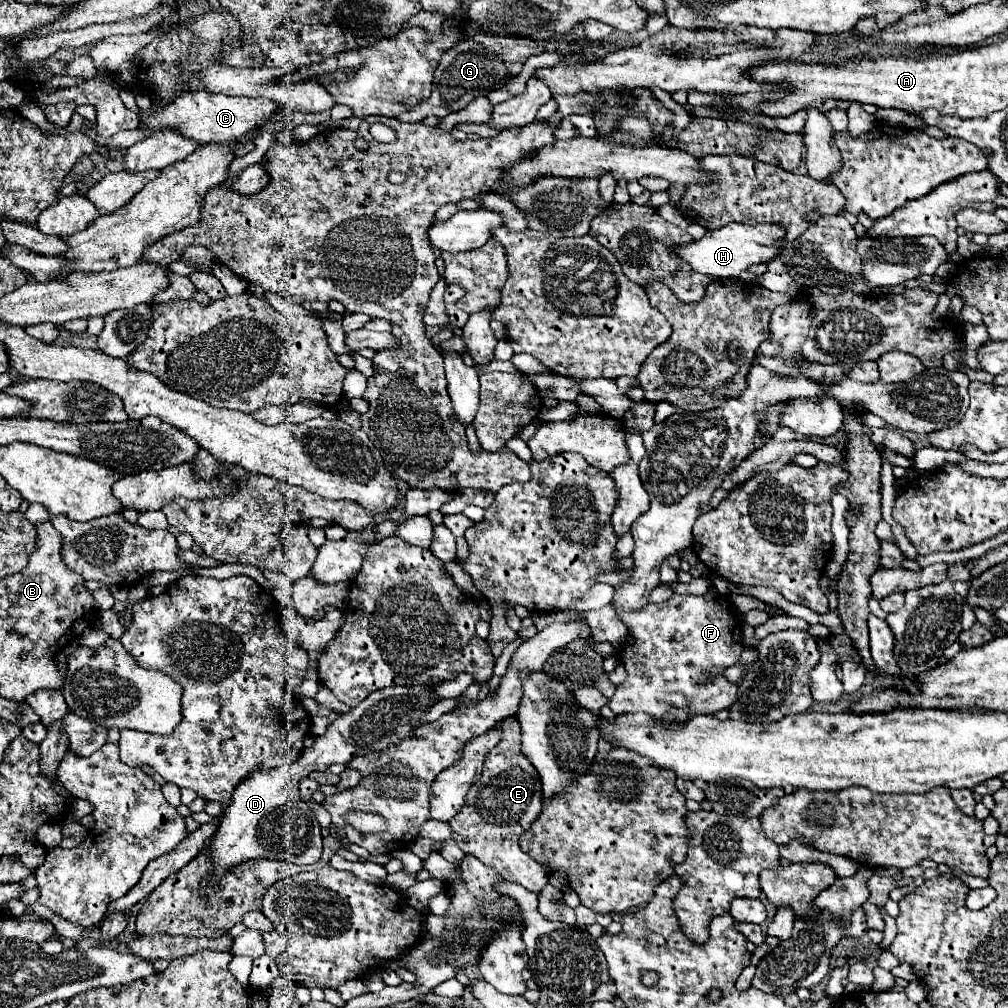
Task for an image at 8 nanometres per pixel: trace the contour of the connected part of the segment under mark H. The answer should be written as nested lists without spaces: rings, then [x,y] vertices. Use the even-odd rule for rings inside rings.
[[[728,224],[724,228],[706,232],[702,240],[674,246],[672,250],[694,272],[700,272],[700,274],[706,274],[712,278],[736,278],[748,266],[776,258],[778,256],[776,240],[782,236],[784,236],[784,230],[780,230],[780,226],[776,226],[776,224],[756,224],[756,226]]]

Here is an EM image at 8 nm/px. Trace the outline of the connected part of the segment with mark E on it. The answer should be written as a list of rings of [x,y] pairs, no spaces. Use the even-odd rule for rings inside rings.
[[[514,716],[504,718],[502,720],[502,740],[490,750],[488,758],[484,760],[484,772],[480,776],[480,780],[476,784],[472,784],[472,788],[466,794],[466,802],[460,808],[460,812],[450,820],[452,824],[452,838],[458,842],[458,846],[466,852],[466,854],[474,854],[476,858],[484,860],[484,864],[494,866],[496,870],[500,870],[500,874],[510,880],[516,882],[532,892],[540,892],[544,888],[544,884],[548,882],[546,876],[546,868],[540,866],[534,858],[530,858],[518,844],[520,834],[524,834],[532,822],[538,818],[540,810],[542,810],[542,784],[540,784],[540,776],[536,772],[536,768],[530,764],[530,760],[520,752],[520,724]]]

